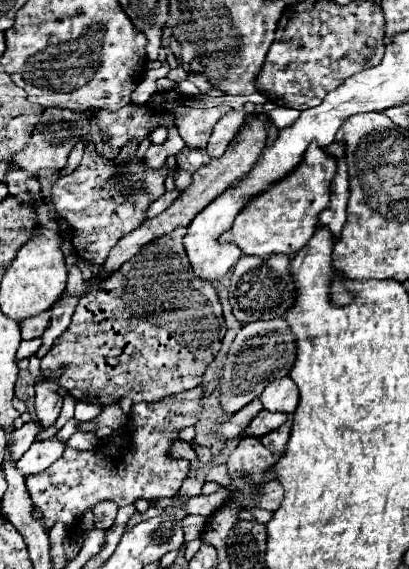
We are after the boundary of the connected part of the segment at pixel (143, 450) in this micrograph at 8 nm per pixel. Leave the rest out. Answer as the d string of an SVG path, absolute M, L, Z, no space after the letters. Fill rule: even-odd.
M197 386L187 392L167 396L153 404L133 404L129 412L131 444L115 446L115 454L103 448L81 452L67 448L65 454L39 474L27 476L27 490L39 512L43 512L45 528L51 530L61 522L67 532L75 532L83 514L93 510L103 500L113 500L117 506L133 504L139 498L157 500L163 496L175 496L189 472L189 460L171 458L171 446L179 440L179 432L187 426L195 426L203 410L203 388Z

